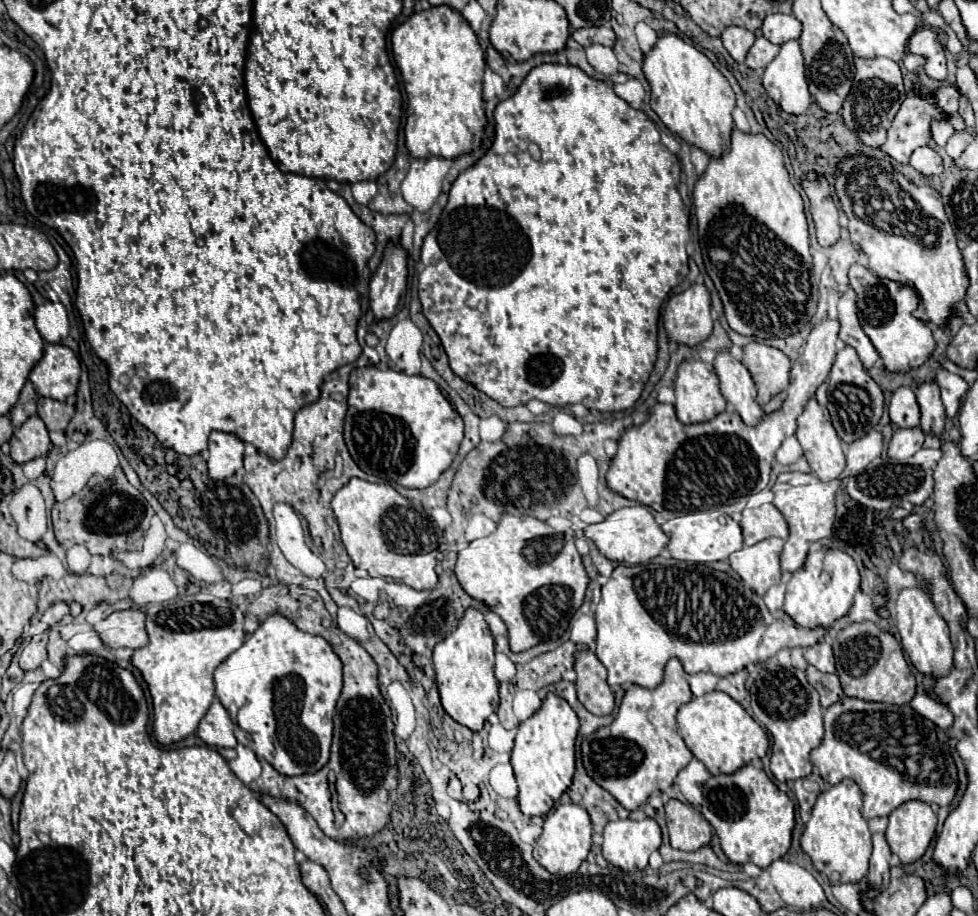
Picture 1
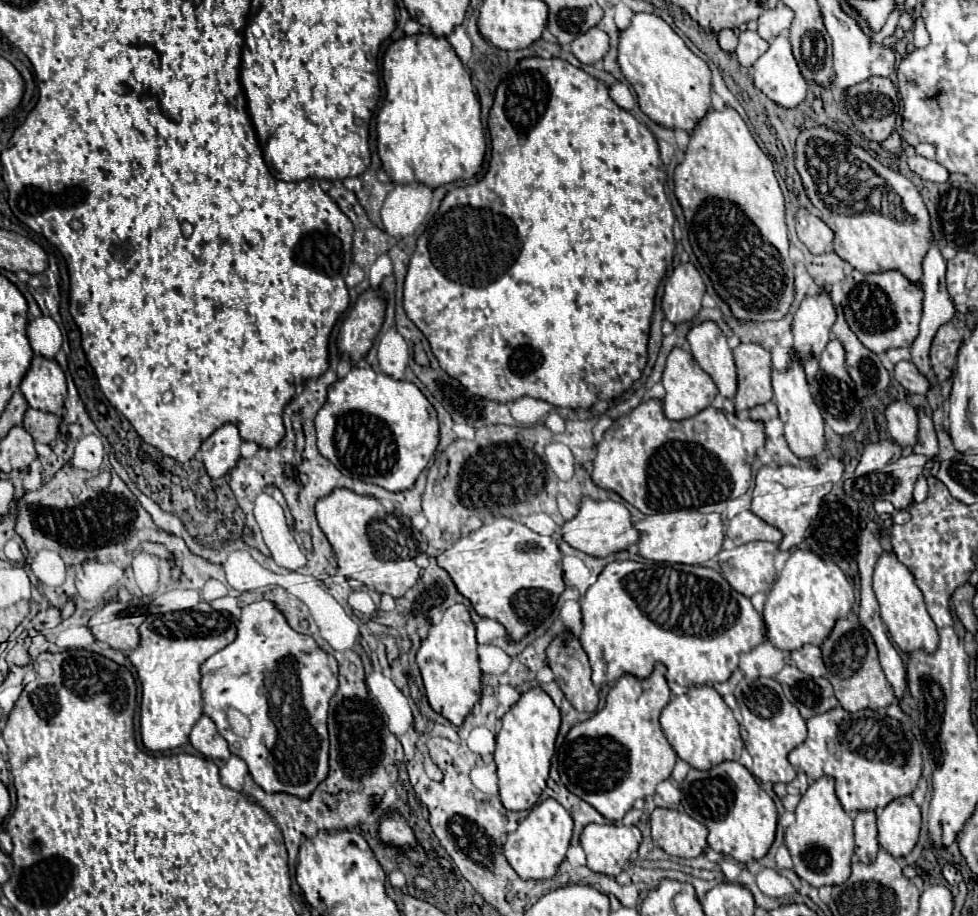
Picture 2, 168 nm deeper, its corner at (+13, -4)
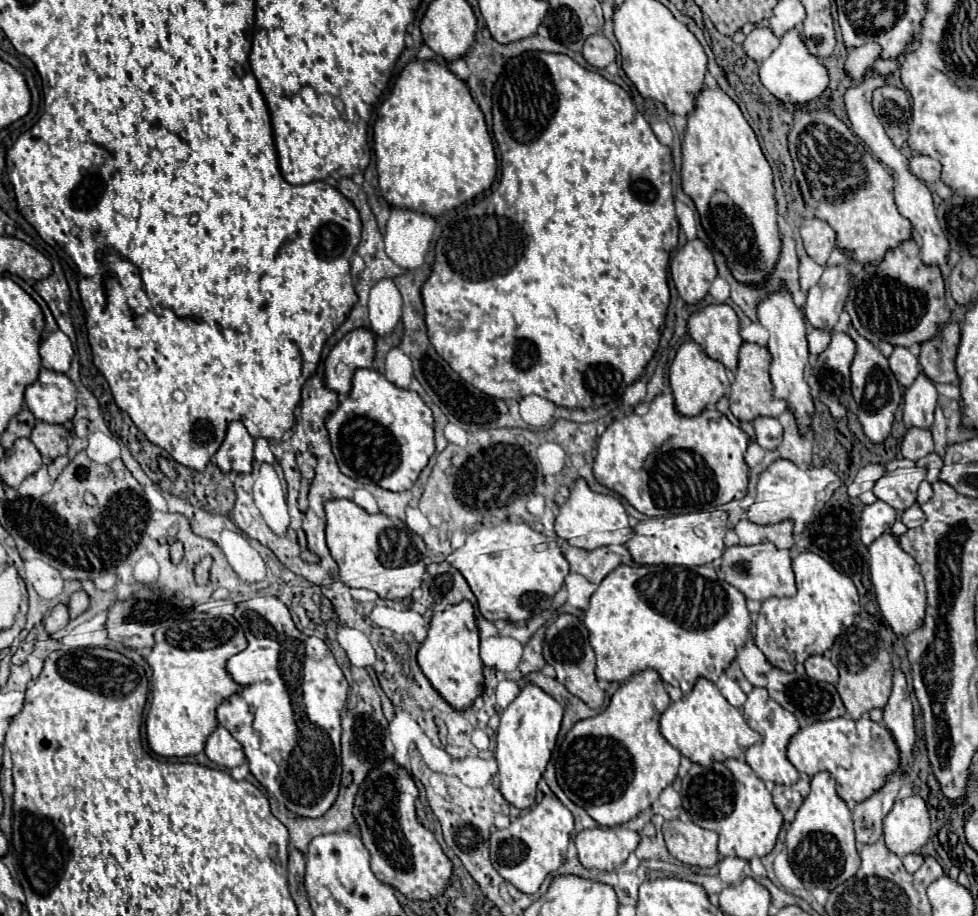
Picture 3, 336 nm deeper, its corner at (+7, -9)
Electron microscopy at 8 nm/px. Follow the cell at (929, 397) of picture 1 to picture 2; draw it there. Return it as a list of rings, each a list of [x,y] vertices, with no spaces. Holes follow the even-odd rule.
[[[918,411],[918,415],[920,415],[920,433],[918,433],[918,443],[912,447],[912,451],[920,453],[920,455],[926,455],[928,459],[936,459],[936,455],[938,455],[938,439],[936,439],[934,423],[922,411]]]

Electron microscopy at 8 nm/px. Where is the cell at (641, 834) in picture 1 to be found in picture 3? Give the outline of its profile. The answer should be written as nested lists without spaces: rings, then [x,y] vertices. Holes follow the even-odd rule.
[[[626,826],[592,828],[578,832],[574,844],[578,850],[578,860],[584,868],[612,872],[620,868],[636,850],[636,846],[640,844],[640,836]]]

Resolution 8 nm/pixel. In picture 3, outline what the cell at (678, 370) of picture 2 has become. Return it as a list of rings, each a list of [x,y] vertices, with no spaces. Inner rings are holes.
[[[690,340],[684,342],[676,352],[676,358],[670,366],[670,386],[672,386],[676,410],[682,416],[698,416],[708,408],[708,404],[716,404],[724,396],[730,382],[728,382],[726,368],[720,362],[708,358],[704,350]]]

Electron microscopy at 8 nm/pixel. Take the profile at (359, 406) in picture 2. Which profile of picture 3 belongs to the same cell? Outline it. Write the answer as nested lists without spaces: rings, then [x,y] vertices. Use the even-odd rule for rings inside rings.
[[[370,368],[358,370],[354,374],[350,394],[338,404],[336,410],[330,412],[326,428],[330,434],[332,452],[336,456],[340,472],[360,484],[378,484],[380,488],[390,492],[404,492],[412,488],[412,484],[418,480],[420,472],[424,470],[424,466],[428,464],[430,456],[436,450],[434,416],[432,410],[424,404],[424,400],[412,390],[398,388],[396,384],[388,382],[380,372]]]

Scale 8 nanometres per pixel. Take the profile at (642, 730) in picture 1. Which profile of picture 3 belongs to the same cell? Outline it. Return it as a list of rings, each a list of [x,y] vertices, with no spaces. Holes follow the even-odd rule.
[[[648,668],[616,690],[602,714],[580,720],[564,738],[556,760],[558,784],[600,826],[620,826],[636,818],[678,776],[682,756],[660,734],[660,716],[668,704],[660,674]]]

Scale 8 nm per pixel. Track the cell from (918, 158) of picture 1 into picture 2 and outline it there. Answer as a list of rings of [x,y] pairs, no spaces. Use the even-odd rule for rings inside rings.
[[[912,155],[908,157],[908,167],[918,173],[922,179],[926,181],[934,181],[934,183],[944,183],[948,179],[948,171],[934,159],[926,159],[922,155]]]

